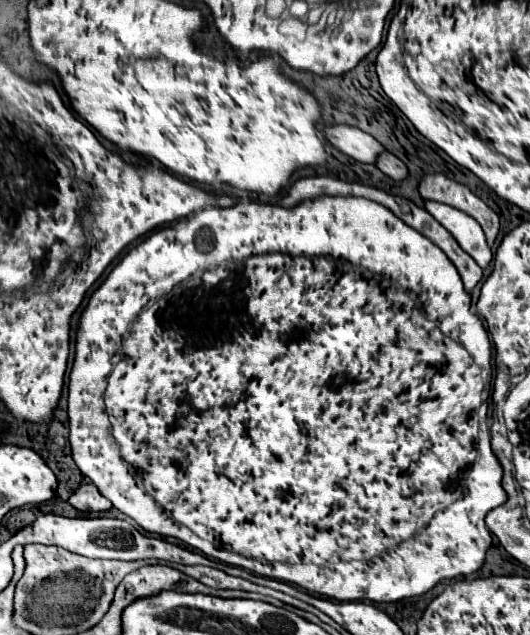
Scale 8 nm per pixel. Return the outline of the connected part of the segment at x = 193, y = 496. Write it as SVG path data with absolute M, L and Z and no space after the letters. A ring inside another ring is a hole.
M316 197L316 199L306 199L306 201L302 201L302 203L298 203L296 207L290 207L290 209L276 207L276 205L260 205L260 203L238 203L238 205L228 207L228 209L208 207L204 211L194 213L188 219L182 219L182 221L170 225L170 227L164 227L164 229L152 233L146 241L142 241L140 245L130 249L126 253L126 257L122 259L122 263L118 263L112 269L112 273L106 277L106 281L92 293L90 303L84 309L82 319L80 319L80 329L78 329L78 337L76 337L76 359L74 359L74 367L72 367L70 383L68 383L68 419L70 419L72 457L74 457L76 465L78 465L78 469L86 477L92 479L92 483L102 491L102 495L106 495L106 499L110 499L112 505L118 511L122 511L124 515L134 519L148 533L158 533L162 537L176 537L176 539L184 541L186 545L200 549L200 553L204 553L208 557L214 557L214 559L218 559L222 563L248 569L248 571L252 571L256 575L262 575L262 577L286 581L286 583L302 587L302 589L306 589L310 593L320 593L320 595L326 595L326 597L336 599L336 601L376 601L376 603L400 601L400 599L416 597L416 595L422 595L422 593L430 591L442 579L452 579L452 577L470 575L470 573L478 571L482 567L482 563L484 563L486 549L492 545L492 535L490 535L490 531L488 531L488 527L484 523L484 517L488 515L488 511L492 511L494 507L498 507L498 505L502 505L506 501L506 491L502 491L502 485L500 485L502 467L500 467L498 459L494 457L494 453L490 449L490 423L488 423L488 415L486 415L484 405L482 405L482 411L478 411L480 401L482 401L480 393L482 393L482 387L484 387L480 371L482 371L482 375L492 375L492 367L490 367L490 341L488 341L486 329L482 327L479 315L472 309L471 296L464 291L462 279L460 279L458 271L454 269L450 259L446 259L446 255L440 251L440 247L434 247L434 243L430 243L430 239L426 239L422 233L414 231L410 225L402 223L386 207L382 207L382 205L378 205L378 203L370 201L370 199L362 199L362 197ZM208 267L234 273L232 277L236 277L236 279L232 279L232 283L210 283L210 281L206 281L206 269ZM370 271L388 275L390 279L398 281L400 285L406 285L406 289L414 291L418 295L426 315L422 315L422 311L418 311L418 307L414 307L414 299L412 299L410 291L402 291L402 287L394 287L394 283L386 283L386 279L378 279L378 275L374 275ZM478 415L480 415L480 427L482 427L480 443L478 443ZM270 451L274 451L274 475L270 475ZM466 471L468 471L466 485L464 485L466 493L462 495L460 481L462 481ZM270 559L290 559L290 563L288 565L274 565L274 567L270 567Z

